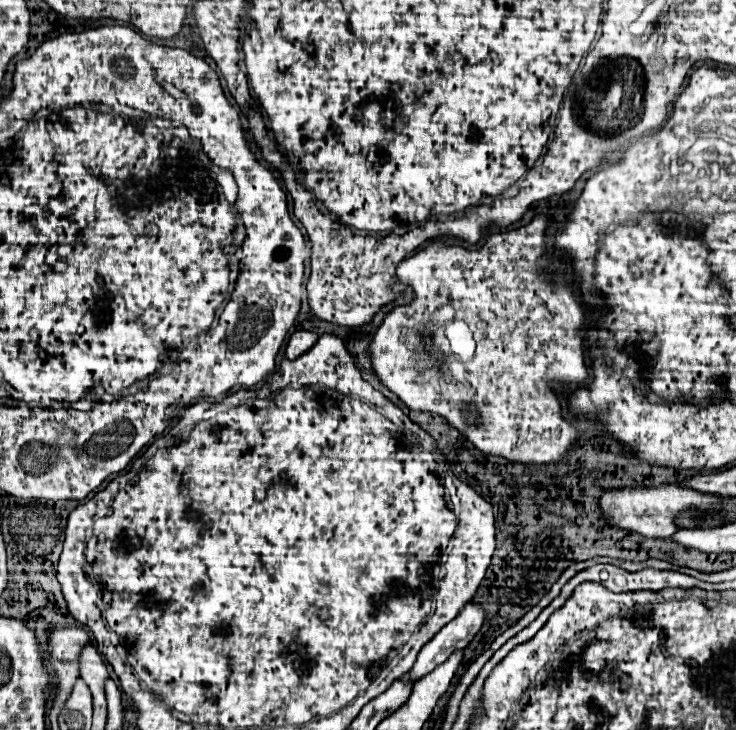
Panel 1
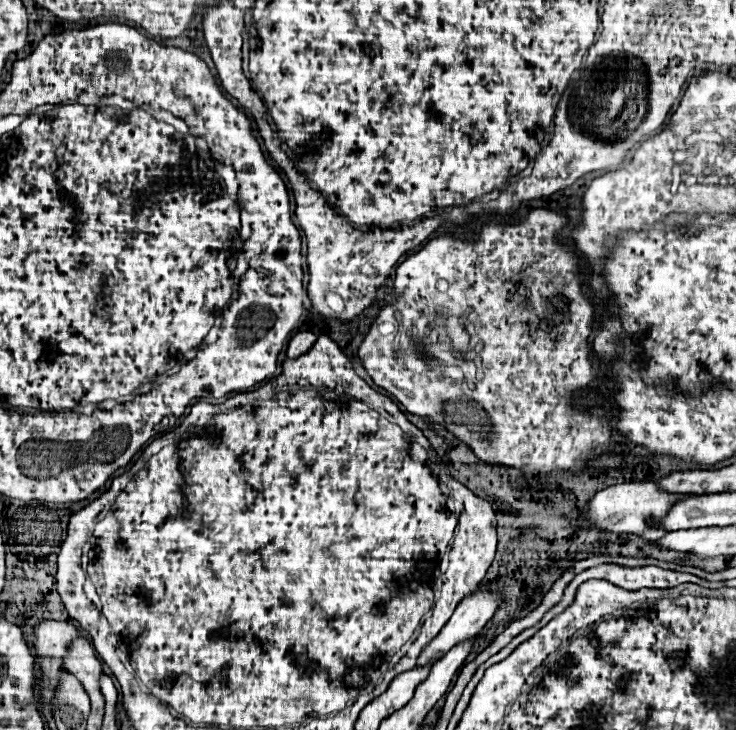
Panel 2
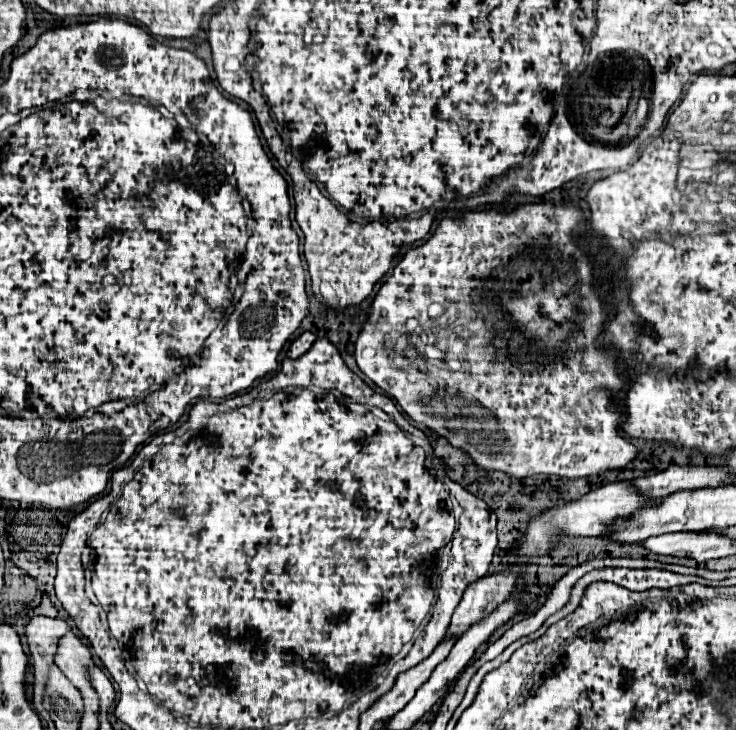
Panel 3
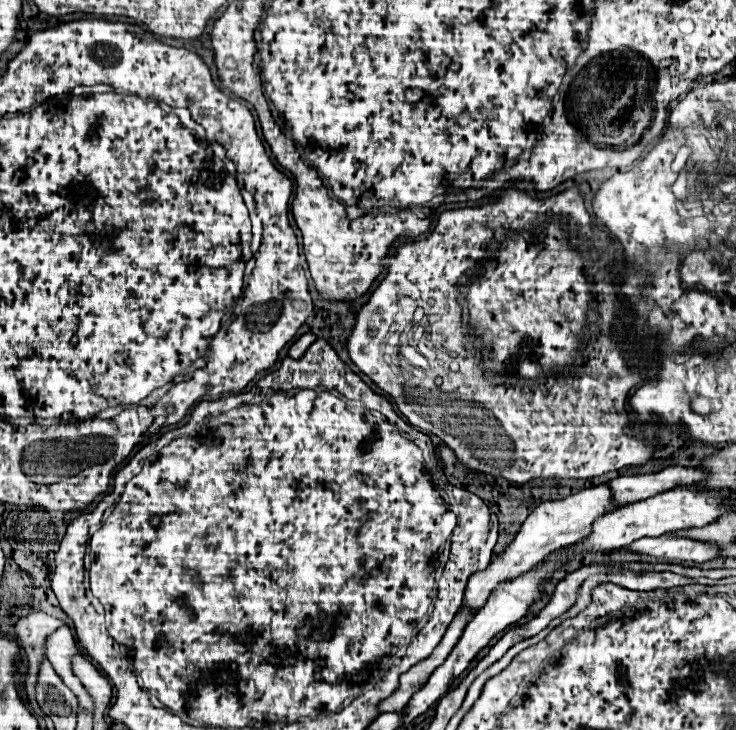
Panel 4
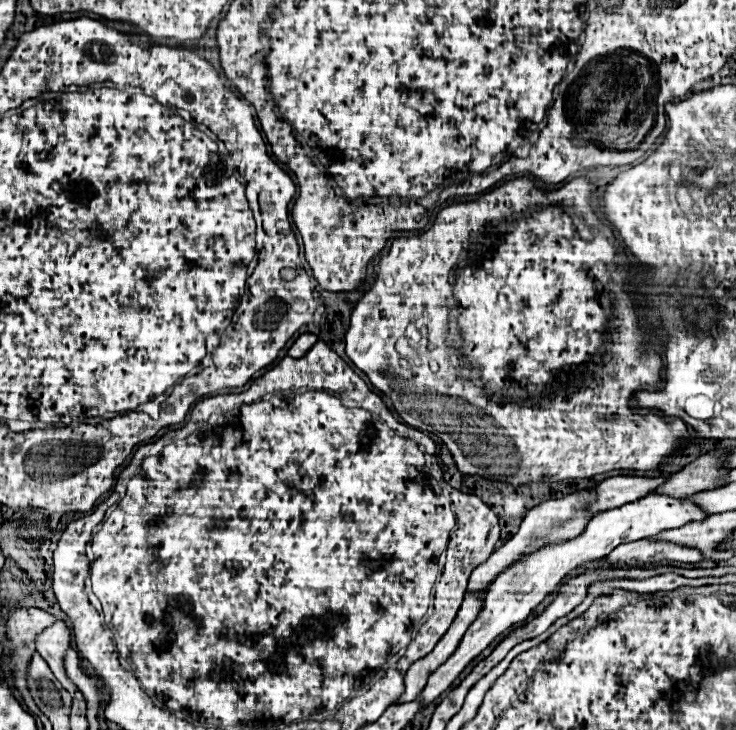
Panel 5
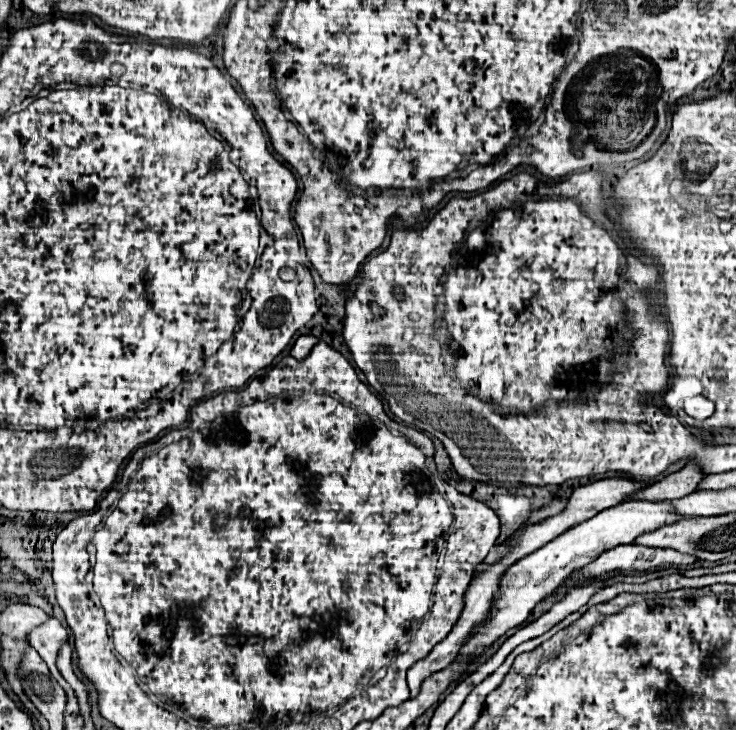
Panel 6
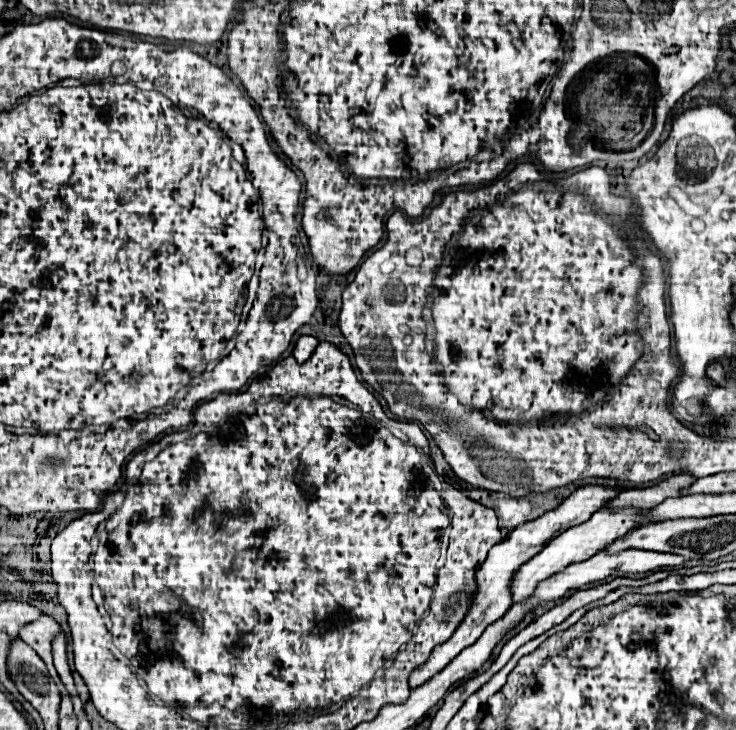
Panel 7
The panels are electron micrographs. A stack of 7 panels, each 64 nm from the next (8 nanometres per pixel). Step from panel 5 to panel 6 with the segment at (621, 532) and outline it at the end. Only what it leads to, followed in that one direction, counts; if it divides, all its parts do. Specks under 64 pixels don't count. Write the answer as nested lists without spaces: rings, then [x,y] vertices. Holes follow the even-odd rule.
[[[670,500],[624,502],[624,504],[618,504],[614,508],[606,508],[606,510],[598,512],[594,518],[590,518],[582,524],[576,524],[574,528],[560,534],[556,540],[542,546],[540,550],[524,556],[522,560],[518,560],[514,566],[510,566],[502,574],[498,594],[494,594],[494,604],[492,604],[488,622],[478,626],[478,630],[464,642],[464,646],[458,652],[458,656],[454,658],[454,662],[466,662],[466,660],[470,660],[470,656],[482,654],[506,630],[522,624],[528,618],[528,614],[532,612],[532,608],[538,602],[542,602],[552,590],[556,590],[558,584],[562,584],[570,572],[594,562],[594,558],[612,550],[614,546],[630,544],[642,534],[648,534],[648,532],[654,532],[662,526],[680,522],[680,518],[684,520],[688,516],[678,514],[674,510],[674,506],[670,504]]]

